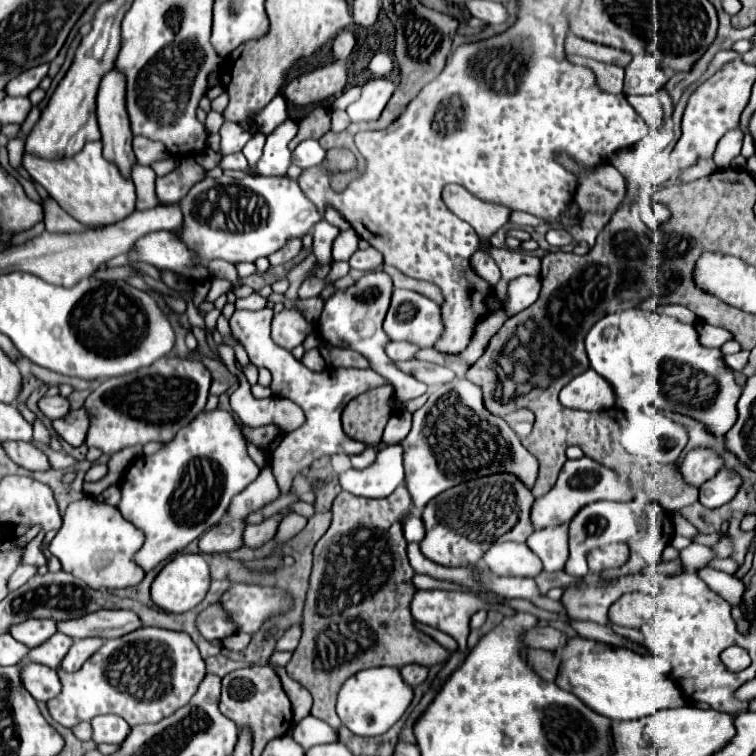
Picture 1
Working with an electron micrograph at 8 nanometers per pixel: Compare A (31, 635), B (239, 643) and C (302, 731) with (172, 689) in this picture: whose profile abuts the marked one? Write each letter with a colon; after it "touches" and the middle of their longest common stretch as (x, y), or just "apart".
A: apart
B: apart
C: apart

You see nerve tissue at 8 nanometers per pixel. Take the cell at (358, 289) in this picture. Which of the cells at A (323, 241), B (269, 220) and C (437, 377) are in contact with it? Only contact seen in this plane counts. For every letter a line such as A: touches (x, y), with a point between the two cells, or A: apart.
A: apart
B: apart
C: touches (408, 373)

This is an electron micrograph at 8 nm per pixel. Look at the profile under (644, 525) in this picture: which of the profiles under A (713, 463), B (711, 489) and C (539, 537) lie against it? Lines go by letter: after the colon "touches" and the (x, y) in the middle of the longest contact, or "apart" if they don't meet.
A: apart
B: apart
C: touches (567, 546)

